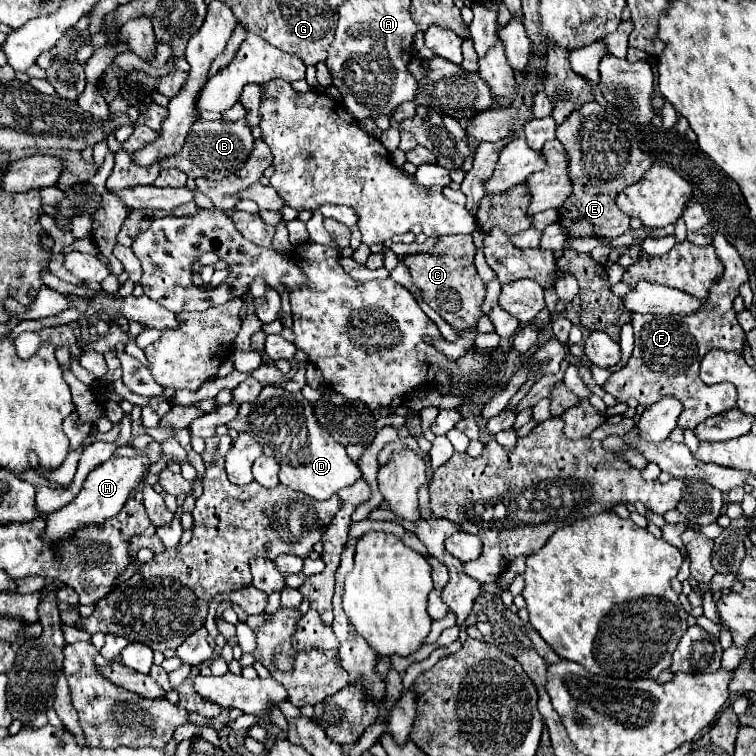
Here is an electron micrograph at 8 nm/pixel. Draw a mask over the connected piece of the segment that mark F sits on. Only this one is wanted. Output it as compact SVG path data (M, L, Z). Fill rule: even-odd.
M714 230L712 246L716 248L718 258L724 264L722 278L712 286L708 294L706 308L688 314L688 316L654 316L654 314L632 314L634 326L634 352L626 366L612 374L602 386L610 392L618 402L628 402L636 398L644 408L660 400L664 394L674 394L682 404L684 412L680 414L678 424L682 428L694 430L700 422L714 414L722 414L736 406L736 388L732 384L716 384L706 386L699 376L699 363L706 353L713 348L742 353L744 347L744 330L736 320L736 312L732 308L732 300L738 296L738 288L748 282L748 270L728 240Z

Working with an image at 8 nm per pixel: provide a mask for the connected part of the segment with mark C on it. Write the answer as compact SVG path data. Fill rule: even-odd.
M452 234L440 236L438 244L430 252L406 254L398 258L410 270L412 282L422 290L428 306L434 308L456 330L476 328L478 318L484 316L482 302L486 296L486 284L482 282L474 266L474 252L476 246L472 242L472 236Z

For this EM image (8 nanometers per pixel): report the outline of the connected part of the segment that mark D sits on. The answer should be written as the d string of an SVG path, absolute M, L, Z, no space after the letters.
M264 386L262 394L254 402L242 404L238 416L226 426L256 436L262 452L276 458L276 462L280 464L278 478L282 484L300 490L310 498L328 500L340 488L354 484L362 476L362 472L346 454L344 446L340 446L332 436L328 436L328 432L324 432L324 426L320 426L312 408L314 404L308 402L302 392L290 394L282 386Z

